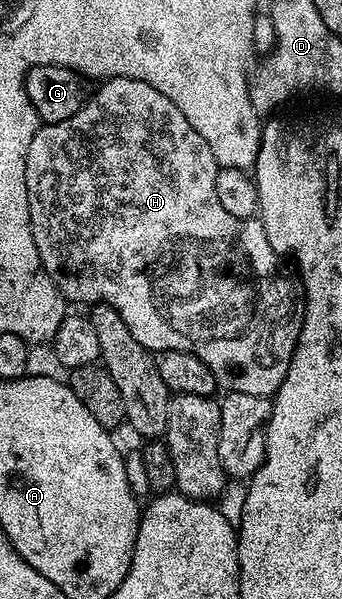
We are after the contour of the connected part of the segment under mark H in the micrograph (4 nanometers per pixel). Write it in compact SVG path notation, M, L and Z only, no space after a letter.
M110 77L102 80L98 85L101 86L94 93L92 90L91 96L86 100L85 105L79 107L79 111L75 111L75 115L71 115L71 119L63 119L59 123L51 123L50 125L42 124L35 136L31 139L31 147L27 147L25 178L27 179L29 218L31 219L31 231L35 239L35 247L39 251L39 259L41 260L42 267L45 268L45 273L57 284L57 289L61 293L61 296L65 298L66 302L82 301L85 307L92 307L104 302L104 304L115 307L115 311L119 311L119 315L123 315L123 323L127 323L131 335L135 335L135 339L139 339L139 343L143 343L145 349L150 351L160 351L163 349L187 351L191 355L203 359L203 363L207 363L207 367L211 367L211 375L215 375L217 384L222 390L230 393L272 398L287 375L289 364L293 358L293 352L297 346L297 340L301 334L301 320L305 318L305 299L300 284L294 278L292 281L287 274L281 273L280 267L277 266L279 254L273 250L271 243L267 243L267 231L261 225L260 220L250 219L248 221L241 221L235 215L227 215L227 211L223 211L223 203L219 203L219 195L215 195L215 179L217 178L219 162L215 159L215 155L211 155L211 147L207 147L207 139L203 139L203 135L199 135L199 131L195 131L195 127L191 127L191 123L187 123L187 115L183 115L183 111L179 111L179 107L175 107L175 103L171 103L171 99L167 99L167 95L155 91L155 87L151 87L139 79L127 79L126 77Z

